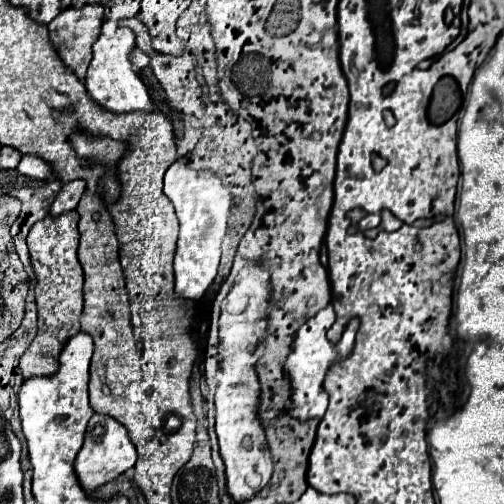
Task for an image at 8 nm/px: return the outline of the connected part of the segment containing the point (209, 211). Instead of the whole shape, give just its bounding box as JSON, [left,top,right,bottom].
[165,162,231,300]

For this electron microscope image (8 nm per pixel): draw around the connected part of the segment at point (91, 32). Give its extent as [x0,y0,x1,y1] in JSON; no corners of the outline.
[49,4,103,80]

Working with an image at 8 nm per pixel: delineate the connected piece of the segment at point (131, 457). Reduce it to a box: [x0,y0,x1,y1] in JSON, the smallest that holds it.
[75,414,137,490]

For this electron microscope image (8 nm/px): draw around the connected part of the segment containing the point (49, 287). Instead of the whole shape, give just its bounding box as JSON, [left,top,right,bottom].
[19,210,83,378]

